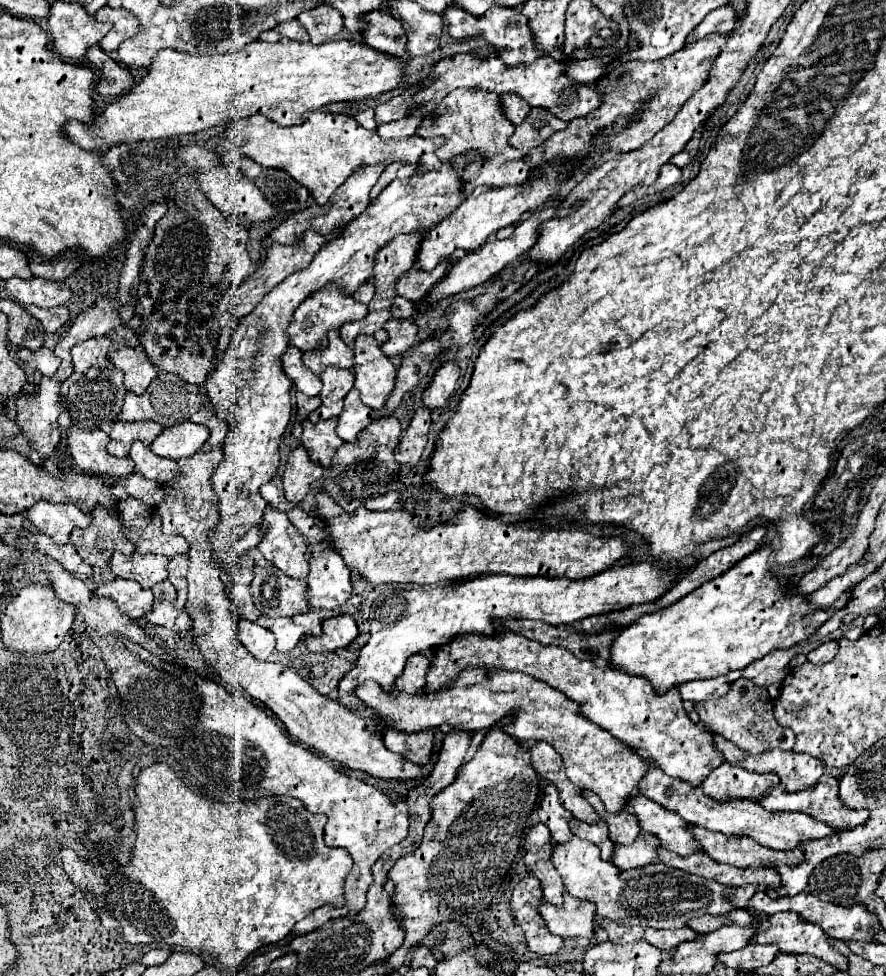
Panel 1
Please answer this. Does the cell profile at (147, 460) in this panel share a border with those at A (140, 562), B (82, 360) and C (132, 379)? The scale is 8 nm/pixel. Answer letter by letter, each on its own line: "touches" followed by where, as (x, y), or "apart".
A: apart
B: apart
C: apart

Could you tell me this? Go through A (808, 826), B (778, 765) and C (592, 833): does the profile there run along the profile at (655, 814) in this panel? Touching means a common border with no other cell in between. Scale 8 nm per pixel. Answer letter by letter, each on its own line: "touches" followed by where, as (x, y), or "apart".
A: touches (663, 807)
B: apart
C: apart

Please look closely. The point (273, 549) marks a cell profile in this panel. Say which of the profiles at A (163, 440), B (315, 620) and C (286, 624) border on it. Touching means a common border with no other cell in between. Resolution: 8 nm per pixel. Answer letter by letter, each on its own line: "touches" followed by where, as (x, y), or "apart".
A: apart
B: apart
C: apart

